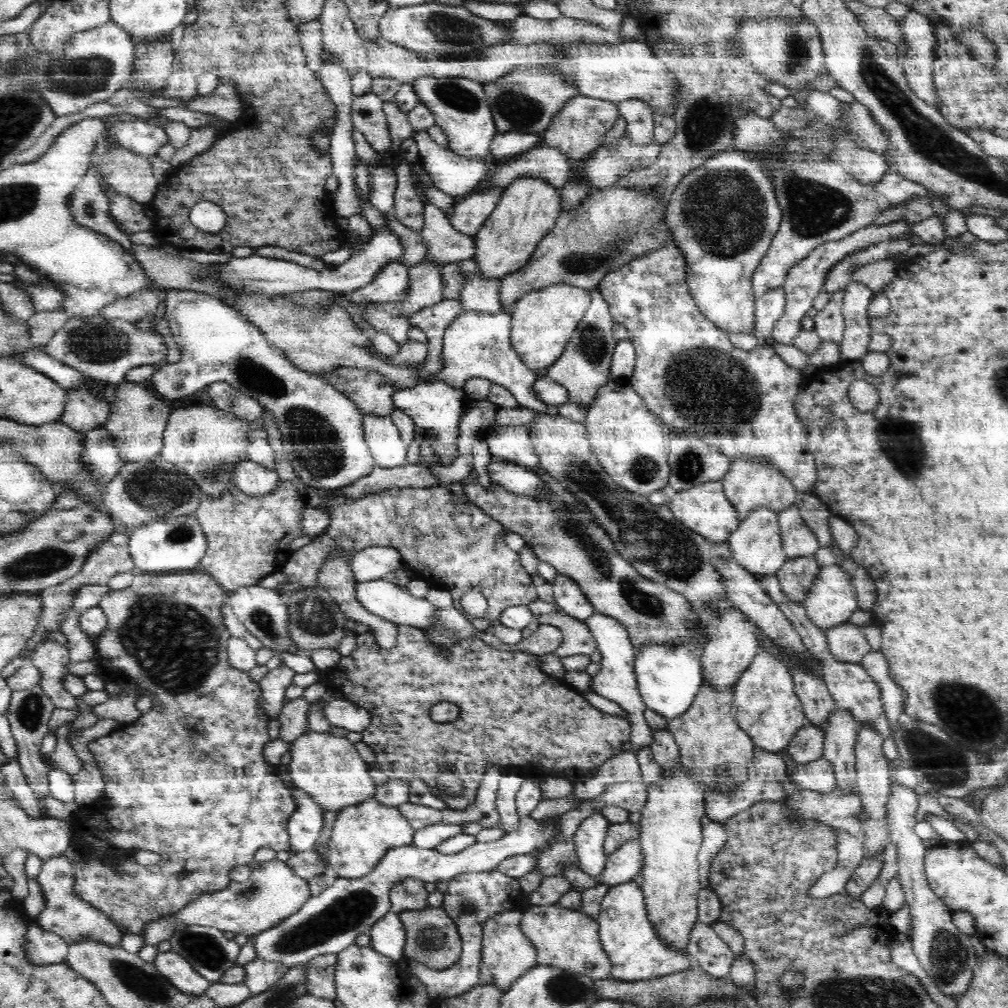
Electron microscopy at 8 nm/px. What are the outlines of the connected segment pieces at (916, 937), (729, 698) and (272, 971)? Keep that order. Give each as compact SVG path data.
M891 781L891 793L886 803L886 811L888 811L886 824L889 839L897 848L898 876L906 897L905 902L910 907L910 940L919 964L926 970L936 986L948 996L960 997L968 990L972 982L979 957L974 951L971 938L953 923L951 911L930 888L924 868L928 848L914 831L918 805L918 793L904 787L902 783Z
M703 682L684 715L667 720L667 728L681 753L680 764L686 767L692 779L702 781L706 788L713 787L722 777L726 777L732 785L740 786L751 774L747 768L753 760L755 745L736 721L737 710L731 690L719 692L708 682Z
M258 956L243 965L245 970L244 984L252 994L260 994L267 988L273 987L286 974L285 964L261 960Z

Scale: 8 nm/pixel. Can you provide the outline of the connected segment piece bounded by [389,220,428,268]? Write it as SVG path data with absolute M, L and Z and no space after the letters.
M398 220L389 222L389 228L404 247L402 264L410 268L427 258L428 247L419 230L408 228Z

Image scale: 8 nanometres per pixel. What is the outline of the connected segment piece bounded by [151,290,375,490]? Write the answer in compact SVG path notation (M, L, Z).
M164 290L161 293L165 300L164 317L169 322L181 358L176 363L162 364L151 376L151 387L160 399L180 400L202 390L212 382L226 381L272 413L279 427L282 442L292 442L293 448L296 449L292 456L287 456L302 487L339 489L352 485L356 480L373 472L375 460L364 439L363 412L350 397L338 391L322 376L300 370L282 352L268 343L264 333L244 313L220 298L194 290Z

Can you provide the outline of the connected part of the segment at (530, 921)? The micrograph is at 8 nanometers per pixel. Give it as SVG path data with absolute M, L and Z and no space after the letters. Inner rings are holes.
M559 903L545 906L530 905L523 910L520 929L534 943L538 964L574 971L593 979L611 978L612 963L602 948L599 924L594 917L578 909L563 907Z

